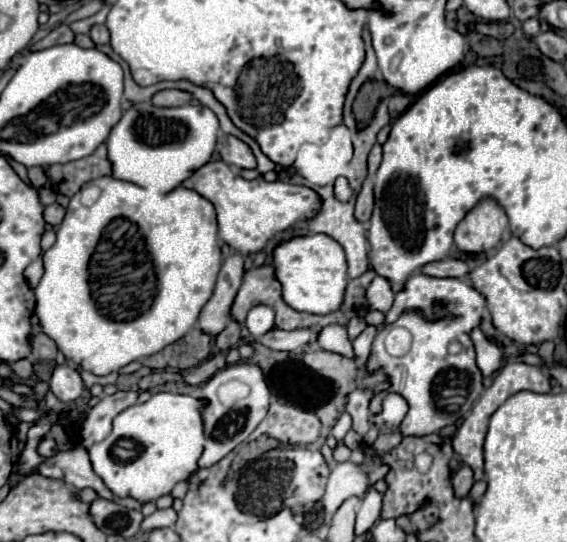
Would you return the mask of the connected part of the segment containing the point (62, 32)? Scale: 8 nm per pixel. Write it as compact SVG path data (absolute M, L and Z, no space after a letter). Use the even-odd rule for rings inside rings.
M59 24L59 26L53 28L43 40L33 42L33 44L29 46L29 50L33 50L33 48L51 48L53 44L67 44L67 42L73 42L73 38L75 38L73 30L71 30L67 24Z

